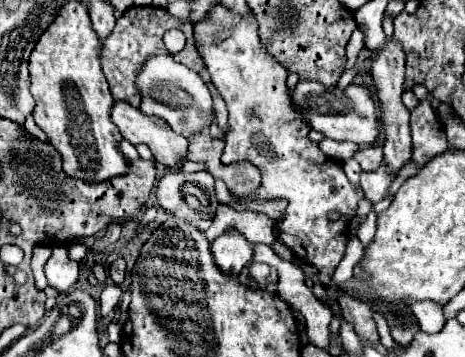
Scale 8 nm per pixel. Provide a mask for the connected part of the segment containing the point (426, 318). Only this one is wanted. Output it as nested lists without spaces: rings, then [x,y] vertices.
[[[406,301],[410,311],[414,313],[418,325],[426,333],[438,333],[444,327],[444,307],[434,301]]]

